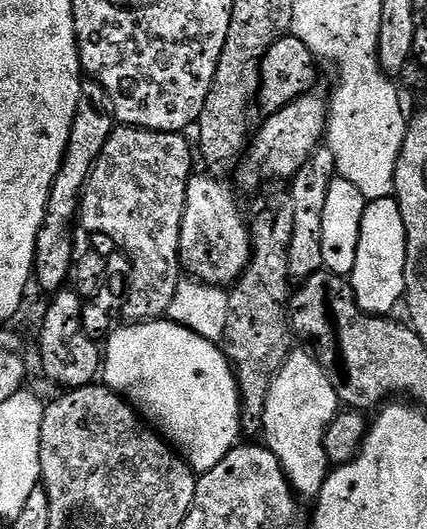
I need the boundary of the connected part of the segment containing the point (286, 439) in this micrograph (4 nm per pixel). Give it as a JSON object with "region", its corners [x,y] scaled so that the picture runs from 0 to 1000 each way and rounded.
{"region":[[[689,658],[635,724],[625,762],[607,796],[609,802],[621,802],[618,839],[649,862],[689,932],[707,941],[742,941],[756,913],[770,904],[775,873],[761,851],[761,824],[775,807],[775,800],[789,790],[792,779],[789,741],[775,724],[775,716],[761,707],[752,684],[731,665],[712,667],[710,662]]]}

